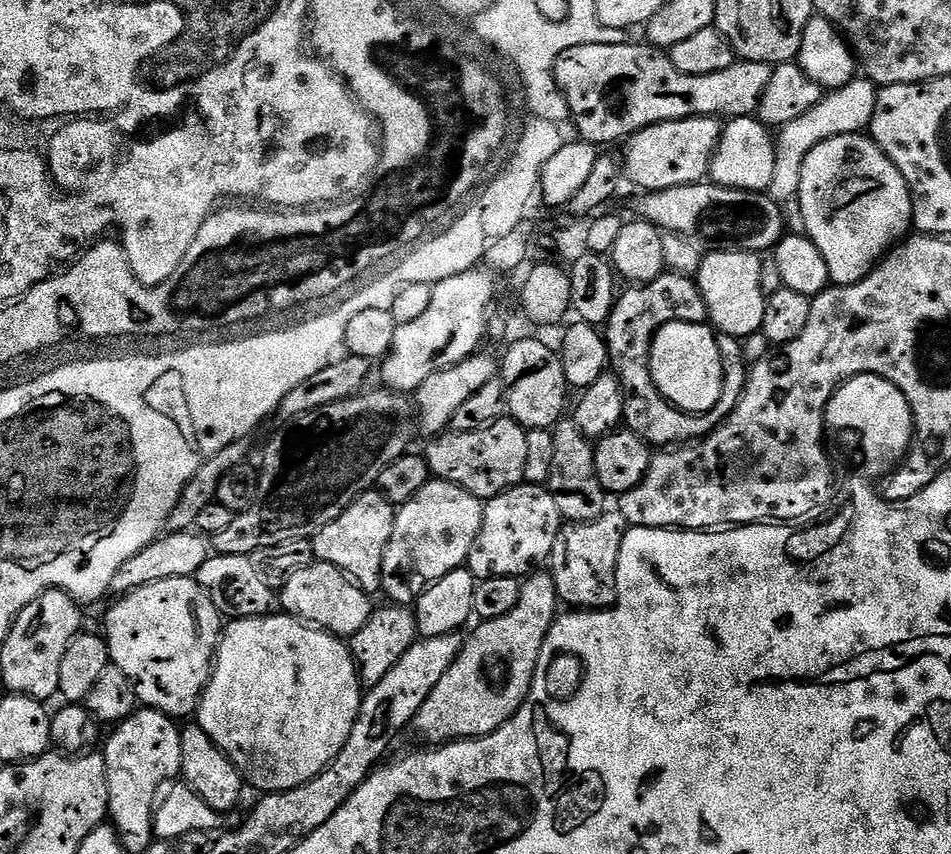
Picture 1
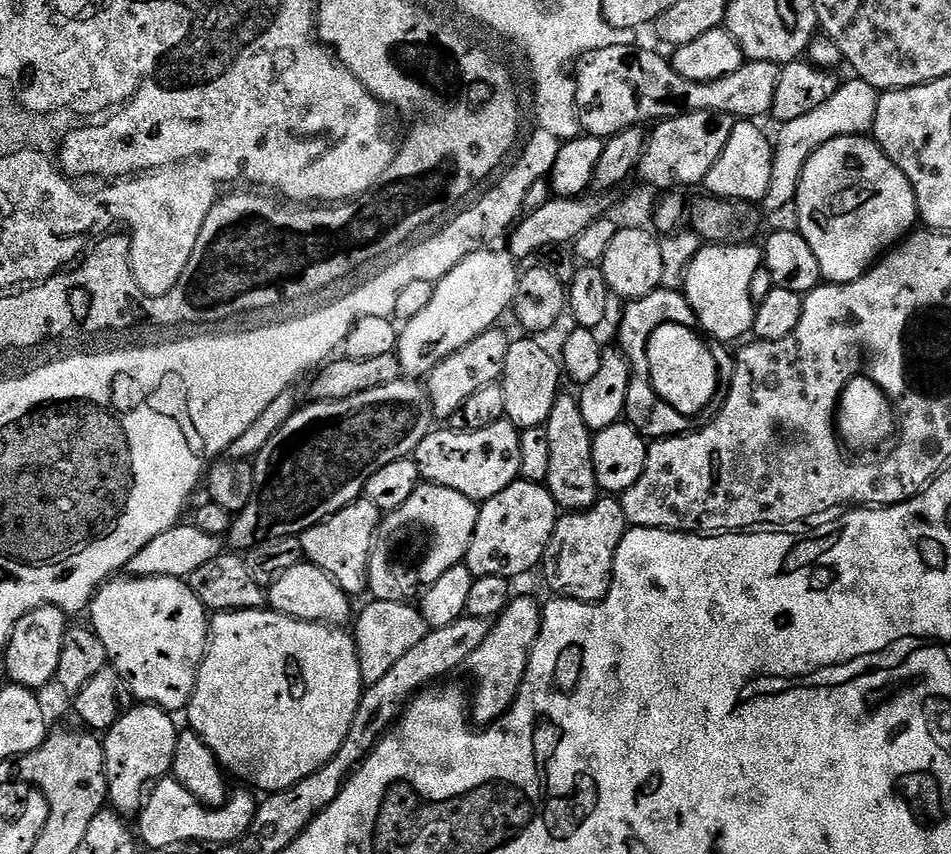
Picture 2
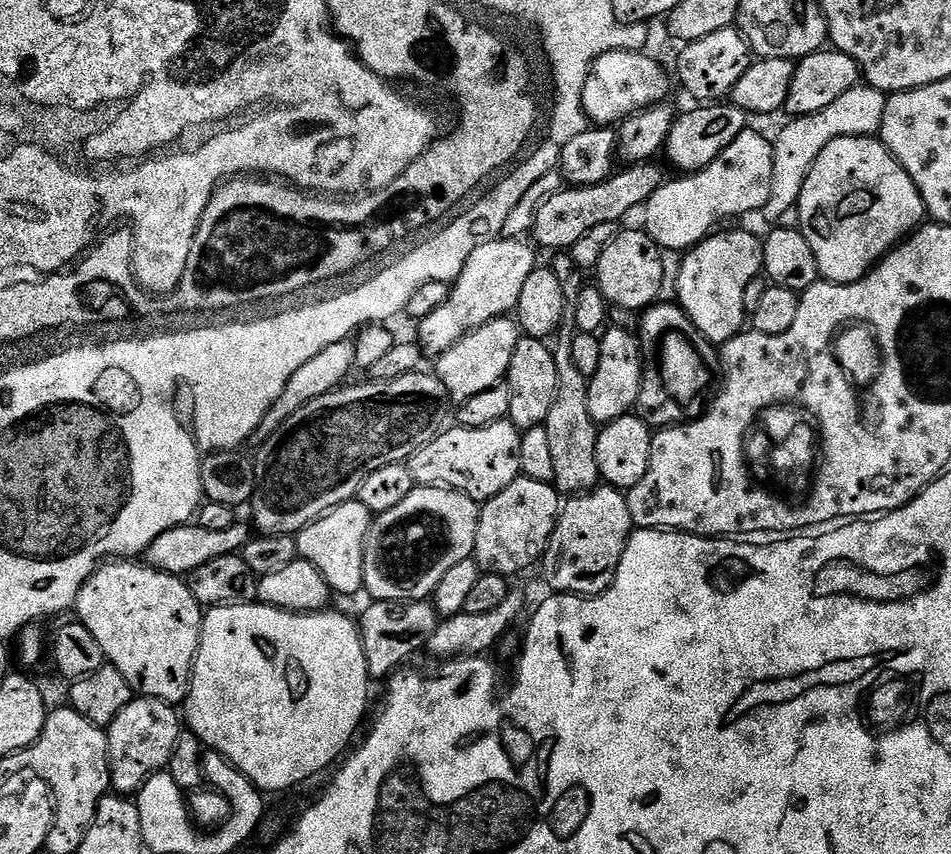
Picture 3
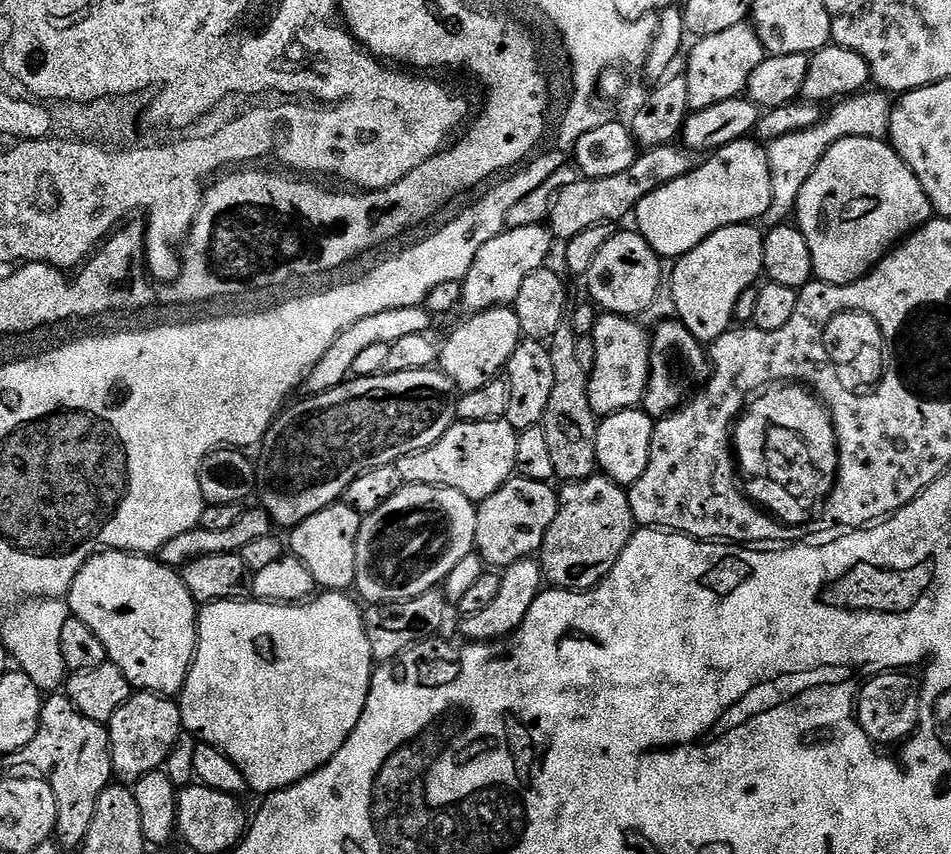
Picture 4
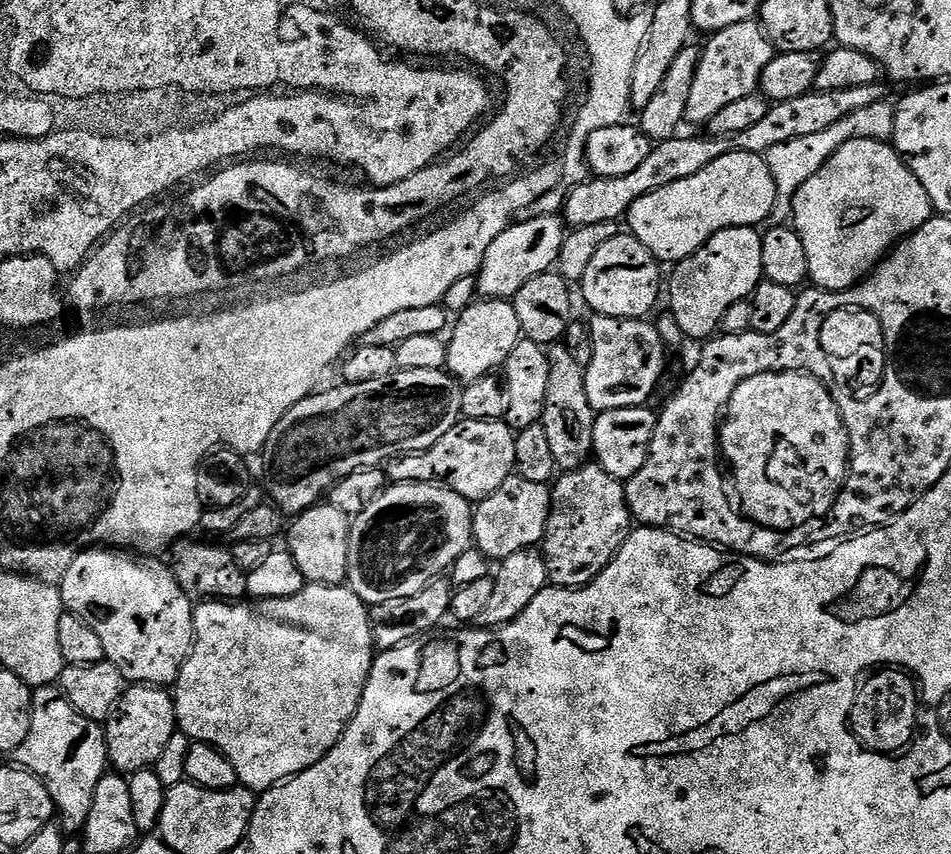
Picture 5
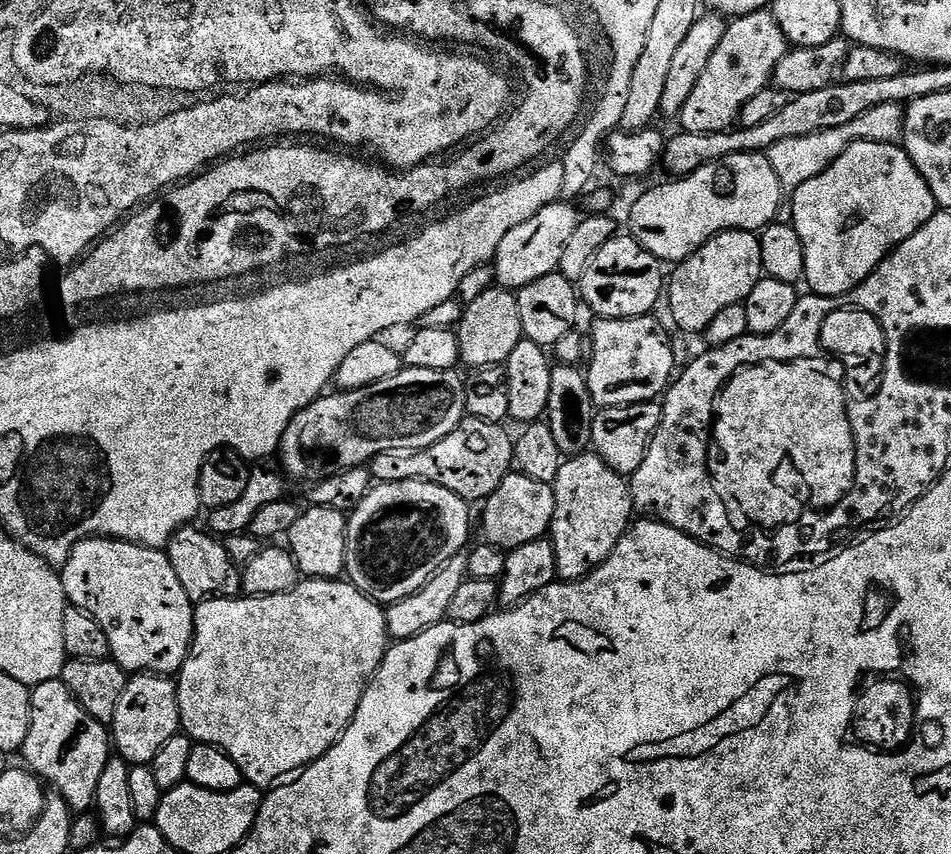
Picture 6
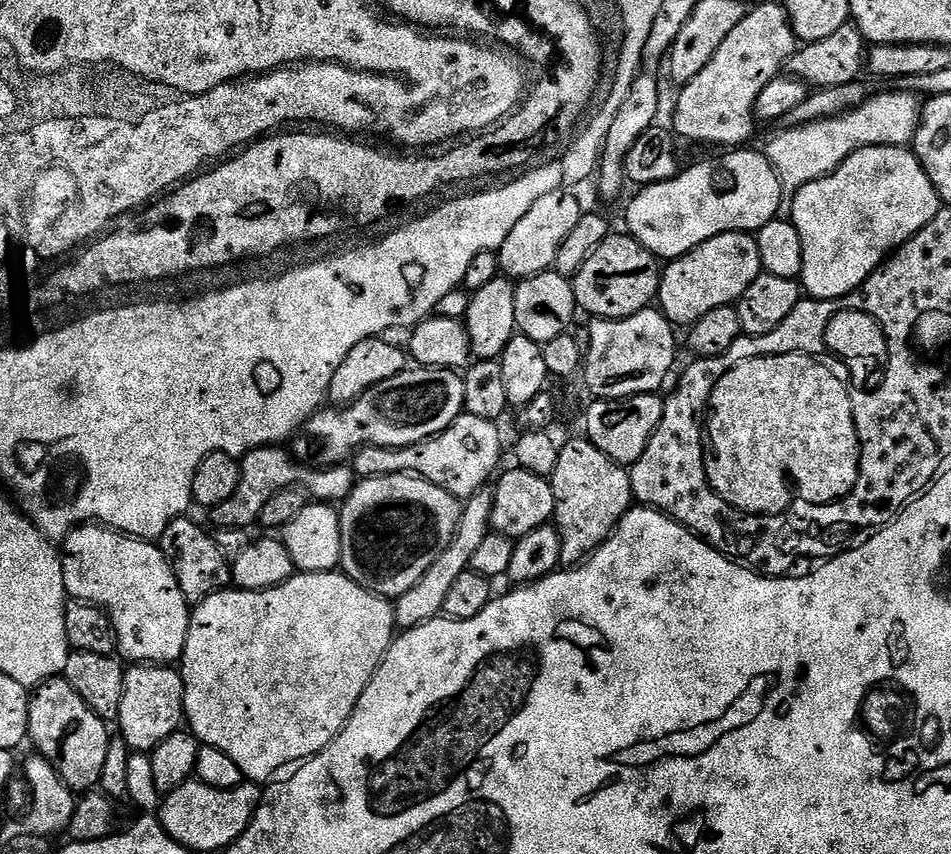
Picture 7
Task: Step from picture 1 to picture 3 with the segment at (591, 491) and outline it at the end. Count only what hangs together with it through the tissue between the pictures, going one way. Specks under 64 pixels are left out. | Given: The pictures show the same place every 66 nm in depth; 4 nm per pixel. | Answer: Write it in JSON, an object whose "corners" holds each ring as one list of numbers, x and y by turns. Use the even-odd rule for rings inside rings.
{"corners":[[565,318,554,333,554,341,551,345,554,366,558,370,558,386,554,394,554,402,550,406,550,414,544,419,542,427,546,435,550,437,550,451,554,454,554,478,552,484,557,492,571,498,592,491,601,483,600,471,598,470,598,458,596,457,596,437,598,426,594,418,590,418,590,406,588,405,588,381,589,377,574,366,574,350,572,340,578,335,577,326,572,318]]}

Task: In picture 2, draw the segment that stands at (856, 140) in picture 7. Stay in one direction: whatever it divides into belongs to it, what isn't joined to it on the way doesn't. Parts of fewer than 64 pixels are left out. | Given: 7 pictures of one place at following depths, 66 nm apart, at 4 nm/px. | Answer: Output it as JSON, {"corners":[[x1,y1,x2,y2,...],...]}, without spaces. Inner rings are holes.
{"corners":[[858,78,851,79,845,79,841,83,840,89,830,98,826,98,826,102,822,102,822,106,810,110,810,114,806,114,802,118,794,118,794,122,779,125,780,133,774,136,772,150,770,190,764,195,762,201,765,213,780,212,787,204,789,207,795,201,802,170,806,166,806,162,810,162,810,154,814,154,814,150,826,146,826,142,830,142,834,138,871,133,874,118,878,114,880,92,874,86,870,86]]}

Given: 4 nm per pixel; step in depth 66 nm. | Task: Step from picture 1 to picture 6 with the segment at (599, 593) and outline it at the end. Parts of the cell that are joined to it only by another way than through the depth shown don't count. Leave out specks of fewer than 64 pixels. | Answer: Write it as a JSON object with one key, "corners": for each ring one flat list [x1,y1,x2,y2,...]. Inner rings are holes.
{"corners":[[592,450,567,457,558,470,558,478,551,485,554,490,554,518,550,539,554,546,556,575,564,582,582,580,611,558,618,542,628,532,634,520,632,490,629,481]]}

